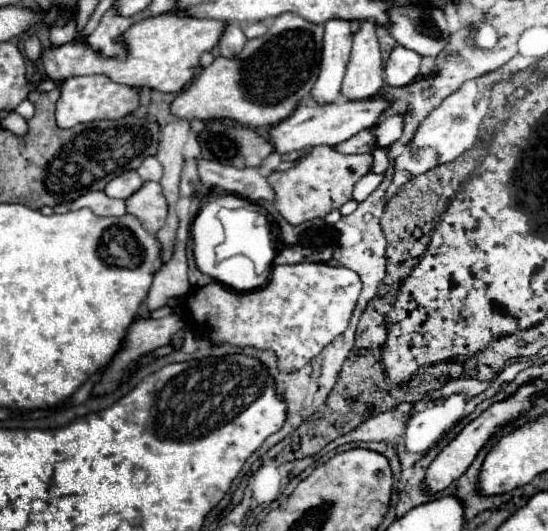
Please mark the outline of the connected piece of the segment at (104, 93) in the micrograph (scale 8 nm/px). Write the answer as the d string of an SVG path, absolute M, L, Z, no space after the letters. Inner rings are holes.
M76 76L68 78L62 82L62 94L56 106L56 122L60 128L72 128L82 122L92 122L92 120L116 120L120 116L130 114L132 110L138 108L138 90L130 86L120 86L108 80L106 76Z

